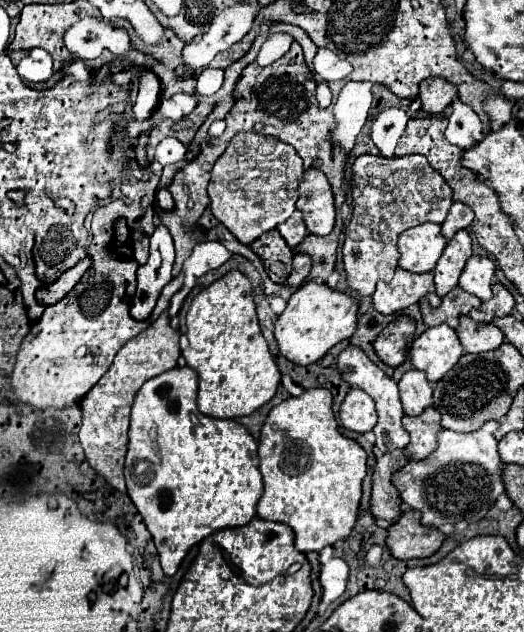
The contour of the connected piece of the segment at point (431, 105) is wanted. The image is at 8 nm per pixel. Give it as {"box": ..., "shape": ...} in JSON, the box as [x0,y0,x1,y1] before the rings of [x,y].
{"box":[419,78,457,114],"shape":[[[429,78],[419,84],[421,110],[427,114],[443,112],[457,98],[457,88],[441,78]]]}

